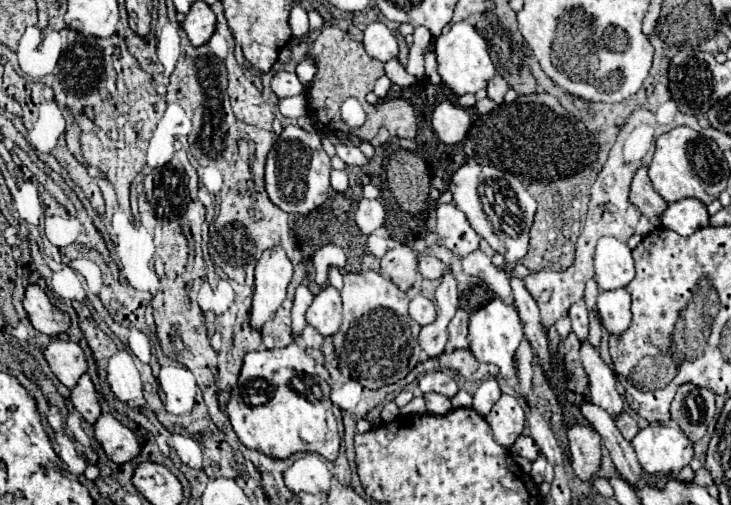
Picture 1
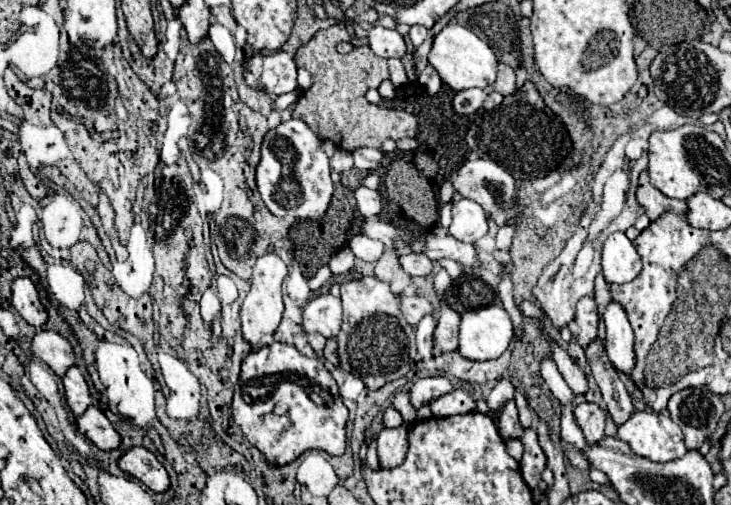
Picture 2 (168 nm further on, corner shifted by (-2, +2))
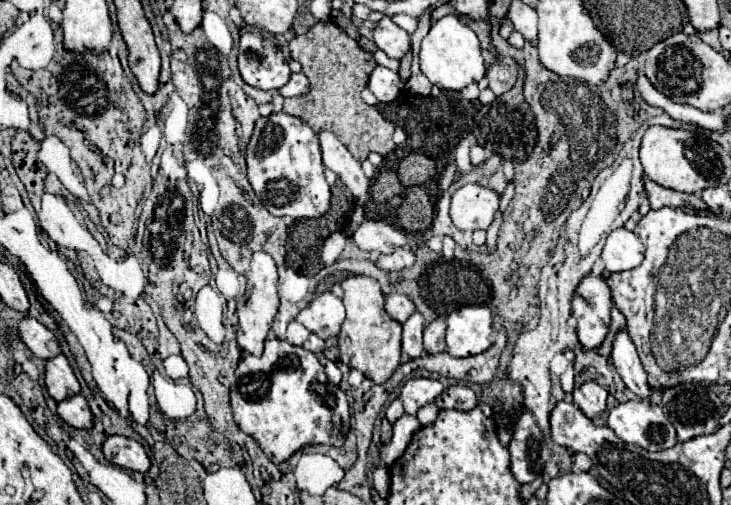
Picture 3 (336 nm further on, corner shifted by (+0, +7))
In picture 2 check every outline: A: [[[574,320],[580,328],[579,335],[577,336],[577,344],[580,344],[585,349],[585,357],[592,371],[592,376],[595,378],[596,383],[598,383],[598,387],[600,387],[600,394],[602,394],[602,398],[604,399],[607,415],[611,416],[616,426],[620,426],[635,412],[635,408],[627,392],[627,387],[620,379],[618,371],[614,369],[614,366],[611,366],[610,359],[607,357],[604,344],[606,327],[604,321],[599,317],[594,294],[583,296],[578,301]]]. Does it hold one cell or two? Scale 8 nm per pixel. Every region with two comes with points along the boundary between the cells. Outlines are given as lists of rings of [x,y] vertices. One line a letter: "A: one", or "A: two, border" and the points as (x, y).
A: two, border (600, 319), (597, 336), (585, 349)

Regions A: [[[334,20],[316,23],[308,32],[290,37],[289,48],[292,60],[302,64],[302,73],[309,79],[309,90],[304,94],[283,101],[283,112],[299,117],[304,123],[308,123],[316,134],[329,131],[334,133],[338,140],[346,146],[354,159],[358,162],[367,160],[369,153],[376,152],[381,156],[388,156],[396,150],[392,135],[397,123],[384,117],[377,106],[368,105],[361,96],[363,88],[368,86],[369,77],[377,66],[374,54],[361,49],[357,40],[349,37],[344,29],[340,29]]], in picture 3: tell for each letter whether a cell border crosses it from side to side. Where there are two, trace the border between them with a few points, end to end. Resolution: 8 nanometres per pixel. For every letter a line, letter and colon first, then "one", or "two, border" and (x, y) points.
A: one

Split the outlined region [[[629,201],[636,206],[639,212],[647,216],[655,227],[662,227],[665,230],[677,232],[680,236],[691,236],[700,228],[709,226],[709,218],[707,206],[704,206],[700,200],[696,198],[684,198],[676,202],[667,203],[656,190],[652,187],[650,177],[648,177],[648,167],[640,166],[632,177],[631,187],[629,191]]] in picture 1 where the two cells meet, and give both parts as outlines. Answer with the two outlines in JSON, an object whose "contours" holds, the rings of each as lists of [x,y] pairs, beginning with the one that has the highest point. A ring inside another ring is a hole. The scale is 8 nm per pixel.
{"contours":[[[[640,166],[632,177],[629,201],[642,215],[647,216],[652,225],[659,227],[657,213],[664,211],[668,203],[652,187],[647,166]]],[[[684,198],[668,203],[664,211],[657,213],[659,227],[677,232],[680,236],[691,236],[700,228],[709,226],[711,217],[706,207],[696,198]]]]}

